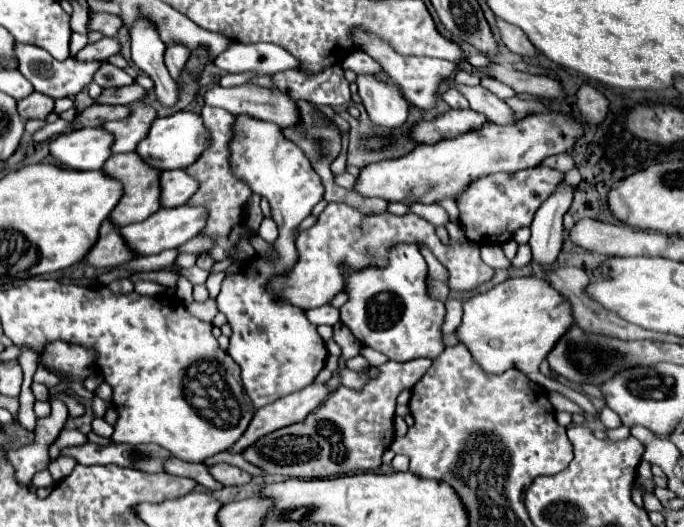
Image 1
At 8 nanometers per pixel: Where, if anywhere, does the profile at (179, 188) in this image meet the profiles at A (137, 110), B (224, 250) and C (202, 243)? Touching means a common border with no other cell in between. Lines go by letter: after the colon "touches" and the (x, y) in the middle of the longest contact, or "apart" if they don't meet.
A: apart
B: touches (196, 180)
C: apart

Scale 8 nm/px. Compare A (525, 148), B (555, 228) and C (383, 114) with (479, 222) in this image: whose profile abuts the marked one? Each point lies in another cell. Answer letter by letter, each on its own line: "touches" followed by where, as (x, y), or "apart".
A: touches (496, 173)
B: touches (543, 202)
C: apart

